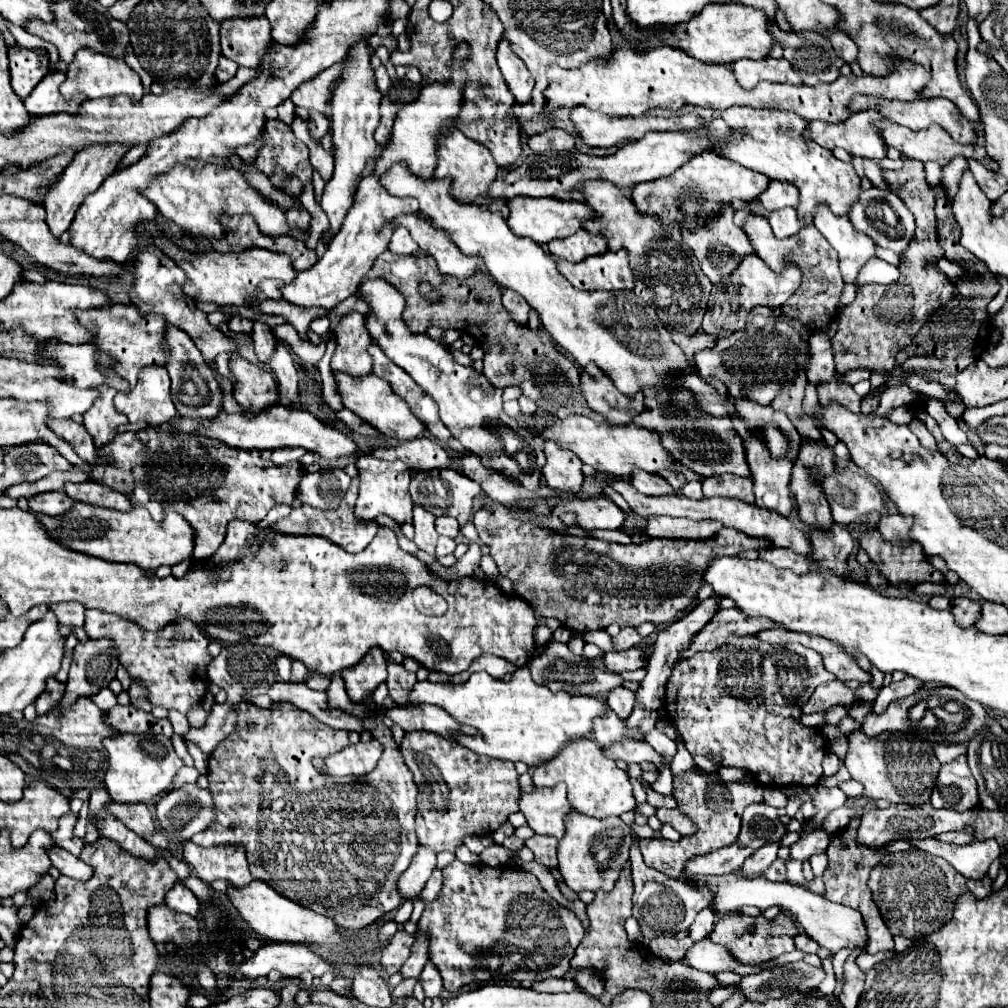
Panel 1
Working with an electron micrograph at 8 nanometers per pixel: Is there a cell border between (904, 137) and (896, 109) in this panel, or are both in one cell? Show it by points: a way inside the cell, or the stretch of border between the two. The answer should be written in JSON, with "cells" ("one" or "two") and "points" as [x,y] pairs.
{"cells":"two","points":[[885,119],[915,131],[925,130],[931,125],[938,124],[958,144],[978,144]]}

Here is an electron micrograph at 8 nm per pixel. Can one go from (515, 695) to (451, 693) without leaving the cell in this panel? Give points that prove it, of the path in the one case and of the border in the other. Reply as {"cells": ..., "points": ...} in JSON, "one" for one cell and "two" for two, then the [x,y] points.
{"cells":"one","points":[[487,707]]}

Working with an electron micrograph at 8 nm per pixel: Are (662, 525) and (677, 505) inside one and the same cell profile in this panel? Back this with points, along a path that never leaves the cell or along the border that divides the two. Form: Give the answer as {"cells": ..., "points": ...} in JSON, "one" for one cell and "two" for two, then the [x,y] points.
{"cells":"two","points":[[646,517],[650,517],[653,515],[666,515],[669,517],[684,517],[697,521],[713,520],[714,522],[719,522],[723,527]]}

